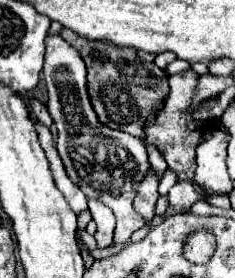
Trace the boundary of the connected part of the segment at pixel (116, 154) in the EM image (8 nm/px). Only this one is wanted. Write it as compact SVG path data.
M56 36L46 38L44 56L44 82L48 86L48 112L58 128L56 148L64 162L70 180L86 194L86 198L96 198L112 208L118 218L114 230L114 244L126 244L132 234L144 228L149 222L142 220L132 208L134 192L146 176L150 162L146 146L140 138L110 130L96 120L88 92L86 92L86 66L78 50Z

